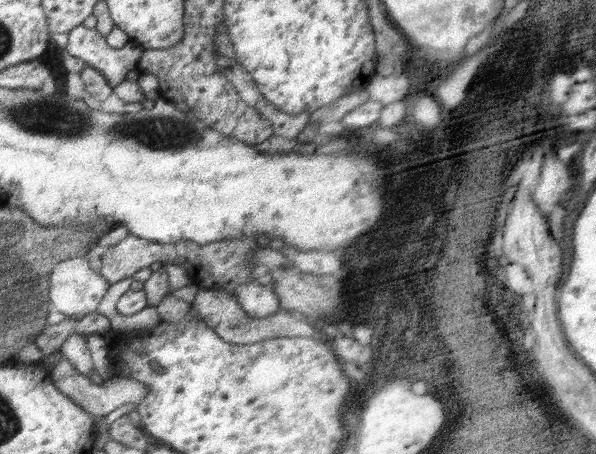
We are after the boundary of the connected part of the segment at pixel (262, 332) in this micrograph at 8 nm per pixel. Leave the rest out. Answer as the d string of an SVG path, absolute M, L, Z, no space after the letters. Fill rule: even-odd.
M201 288L197 294L197 300L195 300L195 308L209 322L209 326L217 328L217 334L221 334L221 338L225 338L227 342L237 342L237 344L255 344L255 342L263 342L263 340L279 338L279 336L289 336L289 338L293 338L293 336L315 336L315 332L317 332L317 328L311 328L309 324L305 324L303 318L289 314L283 308L279 308L269 318L251 316L241 306L237 296L231 294L229 290L223 290L223 288Z

